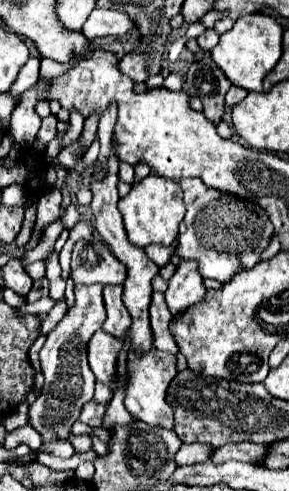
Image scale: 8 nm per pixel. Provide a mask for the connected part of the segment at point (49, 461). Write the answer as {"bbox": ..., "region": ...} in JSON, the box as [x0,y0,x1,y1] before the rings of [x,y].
{"bbox":[35,450,98,471],"region":[[[89,450],[88,452],[85,452],[81,455],[73,455],[68,459],[62,459],[45,452],[40,452],[35,461],[53,470],[65,471],[75,470],[81,462],[94,462],[97,457],[98,454],[93,450]]]}

